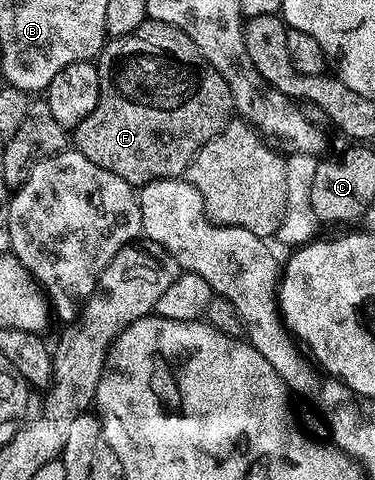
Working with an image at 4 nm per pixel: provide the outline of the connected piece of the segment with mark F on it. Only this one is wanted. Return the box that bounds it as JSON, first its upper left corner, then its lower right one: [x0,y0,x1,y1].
[74,18,233,186]

